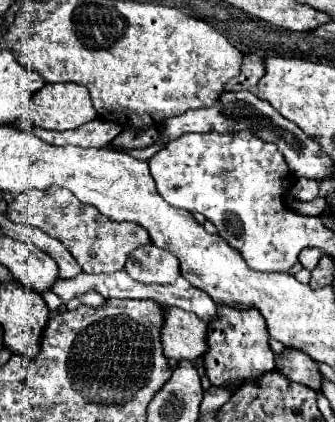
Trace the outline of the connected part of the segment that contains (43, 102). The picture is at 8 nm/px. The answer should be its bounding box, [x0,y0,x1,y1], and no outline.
[28,83,98,131]

